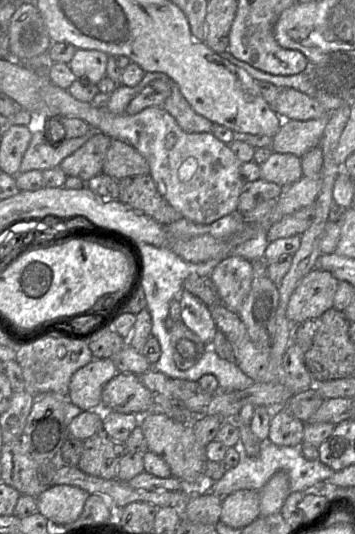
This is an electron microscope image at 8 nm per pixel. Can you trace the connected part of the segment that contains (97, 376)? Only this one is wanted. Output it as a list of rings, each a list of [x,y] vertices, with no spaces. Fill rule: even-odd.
[[[111,358],[93,359],[71,377],[68,400],[81,411],[100,410],[102,390],[118,373]]]

